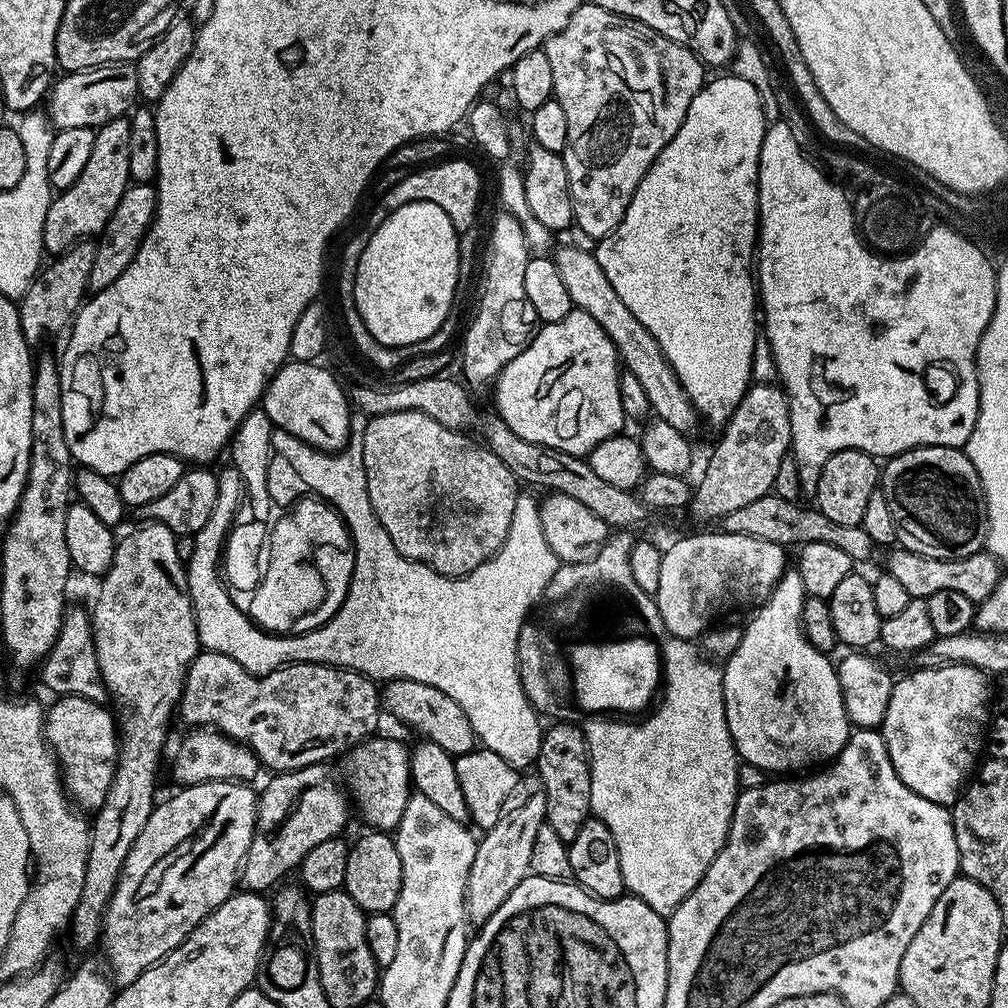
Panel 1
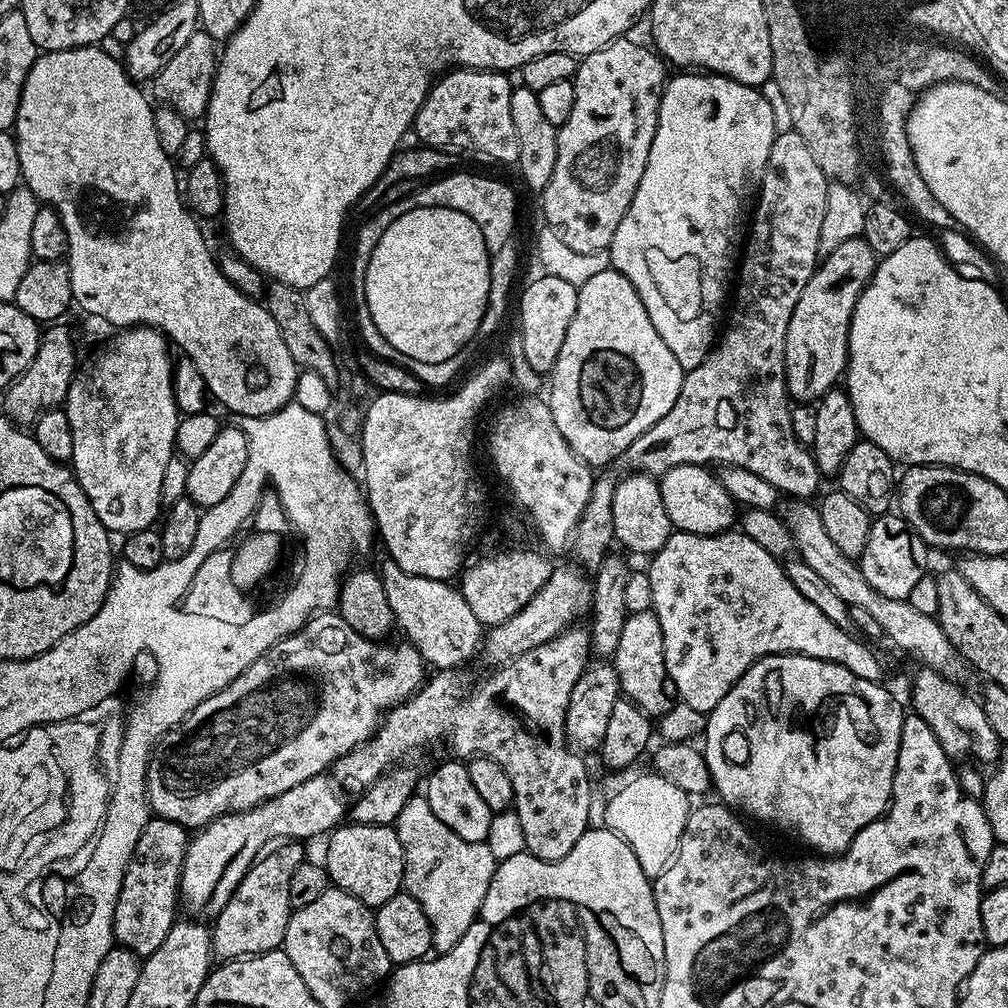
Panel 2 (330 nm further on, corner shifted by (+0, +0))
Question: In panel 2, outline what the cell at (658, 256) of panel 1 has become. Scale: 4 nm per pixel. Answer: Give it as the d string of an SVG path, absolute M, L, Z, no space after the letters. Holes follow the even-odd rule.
M684 70L679 74L681 76L676 76L673 80L671 77L664 85L658 110L658 126L654 130L654 142L650 146L650 158L646 162L646 170L642 170L642 182L638 182L638 190L634 190L630 210L626 210L622 222L618 222L618 230L614 230L610 264L625 276L630 286L634 286L634 290L638 290L638 298L642 298L642 306L646 306L650 322L654 322L654 330L658 330L662 342L670 346L670 354L674 354L674 358L678 358L680 365L687 370L701 364L718 339L718 329L722 324L720 311L724 308L724 299L727 296L729 299L730 296L730 281L738 268L738 257L742 252L742 241L745 239L746 225L750 220L750 205L757 199L760 191L766 162L770 158L770 146L776 137L778 125L776 125L776 112L760 88L751 88L742 82L731 80L729 76L705 74L700 70Z

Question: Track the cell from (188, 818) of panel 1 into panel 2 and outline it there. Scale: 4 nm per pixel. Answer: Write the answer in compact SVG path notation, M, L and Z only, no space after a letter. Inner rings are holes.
M321 774L306 782L298 782L294 790L286 790L286 794L278 794L262 802L259 808L251 808L245 812L228 812L225 816L220 816L217 820L205 824L188 841L186 858L180 867L179 907L183 911L185 908L188 911L185 913L192 918L203 917L200 916L203 912L208 915L208 918L216 917L224 909L226 902L230 902L230 894L234 894L238 882L242 882L250 866L256 863L261 853L273 842L281 838L288 842L308 842L311 836L324 838L332 829L340 827L346 816L346 804L344 808L343 799L345 800L345 797L339 787L333 784L327 775Z

